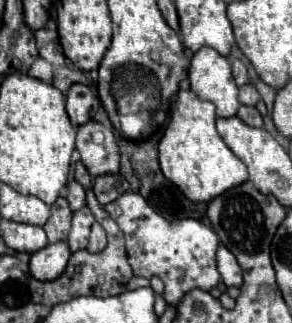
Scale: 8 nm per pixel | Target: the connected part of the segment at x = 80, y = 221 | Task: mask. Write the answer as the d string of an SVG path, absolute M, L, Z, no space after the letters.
M84 206L78 212L74 212L74 216L72 216L72 230L70 230L70 236L68 236L68 244L70 244L72 252L82 250L82 248L88 246L88 236L90 236L92 222L94 222L94 216L88 210L88 206Z

